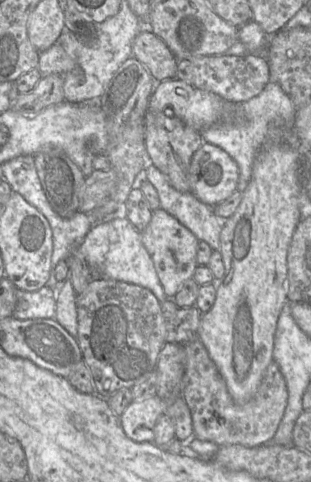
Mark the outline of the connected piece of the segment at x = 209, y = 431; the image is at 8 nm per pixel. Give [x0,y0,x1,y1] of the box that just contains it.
[182,336,288,447]

